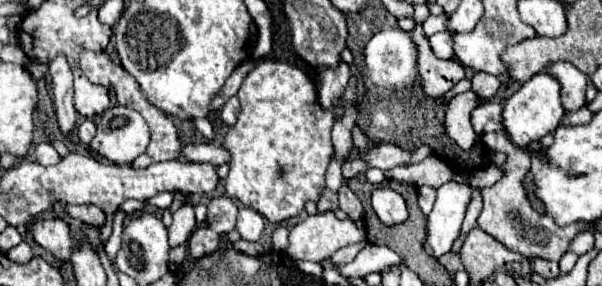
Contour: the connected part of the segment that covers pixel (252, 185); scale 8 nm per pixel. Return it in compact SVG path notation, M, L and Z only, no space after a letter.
M264 58L246 74L238 90L238 98L242 104L240 118L228 130L222 144L230 152L230 172L224 180L224 186L230 198L236 198L244 206L256 210L270 224L280 224L292 216L298 216L308 200L320 200L324 174L334 158L330 132L336 122L336 108L320 106L316 84L302 68L270 58Z

